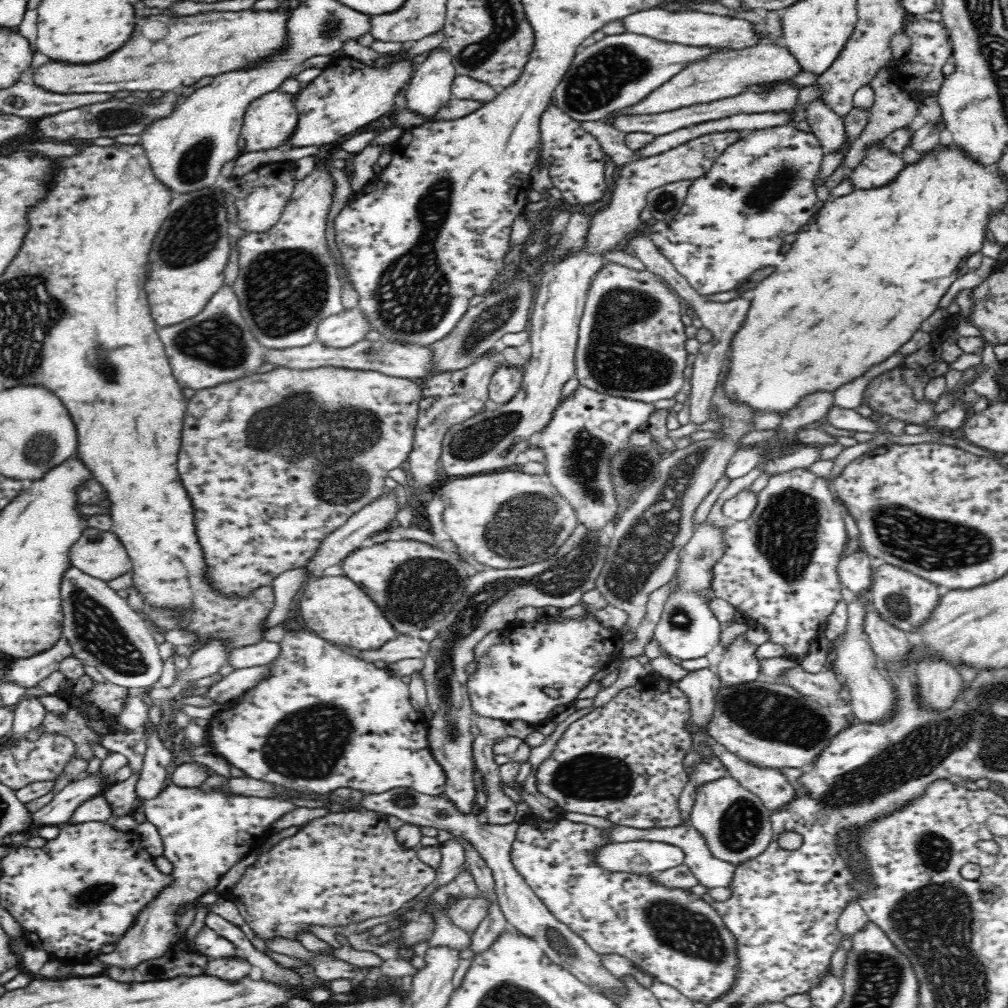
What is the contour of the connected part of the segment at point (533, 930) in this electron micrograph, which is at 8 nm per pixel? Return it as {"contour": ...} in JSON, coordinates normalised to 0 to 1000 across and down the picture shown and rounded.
{"contour":[[[246,770],[229,771],[222,774],[223,778],[220,782],[230,785],[230,787],[238,789],[249,789],[261,792],[272,792],[280,794],[306,793],[311,795],[320,796],[319,800],[323,800],[325,806],[335,807],[341,804],[369,804],[383,810],[394,810],[397,813],[415,819],[430,819],[436,823],[442,823],[448,826],[452,832],[466,836],[472,844],[477,848],[477,851],[482,855],[482,858],[488,862],[489,872],[491,875],[491,886],[496,904],[500,906],[505,920],[514,923],[518,927],[529,931],[535,936],[536,940],[541,944],[541,947],[548,952],[550,956],[554,956],[566,964],[573,972],[579,974],[583,978],[596,984],[596,981],[610,982],[610,984],[619,984],[617,973],[611,969],[597,956],[595,947],[587,942],[586,938],[575,929],[573,929],[564,919],[556,915],[545,903],[544,900],[534,891],[530,884],[524,879],[520,870],[511,862],[507,855],[508,836],[512,831],[516,819],[516,813],[507,815],[501,818],[486,818],[482,815],[477,815],[470,807],[464,808],[453,803],[453,800],[440,789],[428,790],[418,788],[407,782],[391,782],[390,784],[378,788],[360,789],[356,795],[347,795],[347,792],[337,792],[327,789],[313,789],[312,787],[296,787],[292,784],[287,784],[268,776],[254,774]]]}

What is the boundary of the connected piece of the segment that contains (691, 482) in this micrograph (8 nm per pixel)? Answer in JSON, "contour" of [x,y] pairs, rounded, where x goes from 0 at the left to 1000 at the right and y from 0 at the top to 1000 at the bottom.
{"contour":[[[723,354],[714,367],[714,377],[711,380],[708,394],[706,395],[706,405],[708,405],[708,416],[713,420],[712,426],[708,428],[710,433],[690,438],[682,443],[673,445],[667,450],[658,451],[654,460],[654,471],[646,483],[637,487],[633,495],[624,505],[617,510],[617,514],[606,524],[606,537],[601,551],[601,558],[591,576],[591,581],[600,592],[603,600],[618,605],[623,608],[622,621],[631,624],[642,608],[642,597],[646,589],[654,584],[661,577],[665,577],[667,571],[674,563],[674,554],[677,543],[686,535],[689,528],[687,512],[698,493],[705,488],[712,475],[719,470],[724,454],[735,442],[734,437],[742,430],[750,427],[748,415],[756,409],[751,409],[739,399],[732,399],[722,394],[718,379],[720,379],[723,368]]]}

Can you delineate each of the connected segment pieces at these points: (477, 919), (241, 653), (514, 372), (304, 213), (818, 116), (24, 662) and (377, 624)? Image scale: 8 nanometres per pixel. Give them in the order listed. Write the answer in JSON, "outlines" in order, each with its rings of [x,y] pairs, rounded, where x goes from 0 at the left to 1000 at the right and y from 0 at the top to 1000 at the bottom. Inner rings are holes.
{"outlines":[[[[475,884],[473,889],[461,890],[447,897],[443,902],[447,914],[459,921],[462,925],[468,926],[474,917],[485,908],[486,894]]],[[[258,636],[246,641],[238,641],[228,646],[225,658],[232,664],[257,662],[266,660],[278,647],[275,637]]],[[[496,361],[492,363],[484,384],[485,396],[496,400],[504,399],[516,388],[519,379],[520,366],[511,361]]],[[[327,155],[315,159],[310,170],[293,183],[289,197],[272,224],[262,230],[243,231],[237,236],[238,271],[231,286],[245,324],[262,345],[284,346],[310,341],[315,322],[341,307],[337,296],[340,282],[335,273],[336,266],[327,253],[321,231],[324,212],[331,198],[332,184],[328,175],[331,164],[333,161]]],[[[814,97],[804,100],[799,110],[801,121],[806,126],[805,131],[813,138],[814,148],[821,152],[831,149],[839,137],[835,116]]],[[[62,629],[52,643],[28,653],[13,654],[5,673],[33,685],[38,677],[43,676],[52,667],[58,666],[60,657],[68,651],[72,651],[72,643]]],[[[321,571],[304,577],[298,594],[298,607],[306,623],[317,633],[335,642],[349,642],[355,646],[375,645],[396,628],[379,611],[375,601],[343,571]]]]}

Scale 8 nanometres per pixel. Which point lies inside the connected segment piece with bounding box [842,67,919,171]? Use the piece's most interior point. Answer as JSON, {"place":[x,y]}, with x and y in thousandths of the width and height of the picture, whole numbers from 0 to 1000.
{"place":[885,107]}

